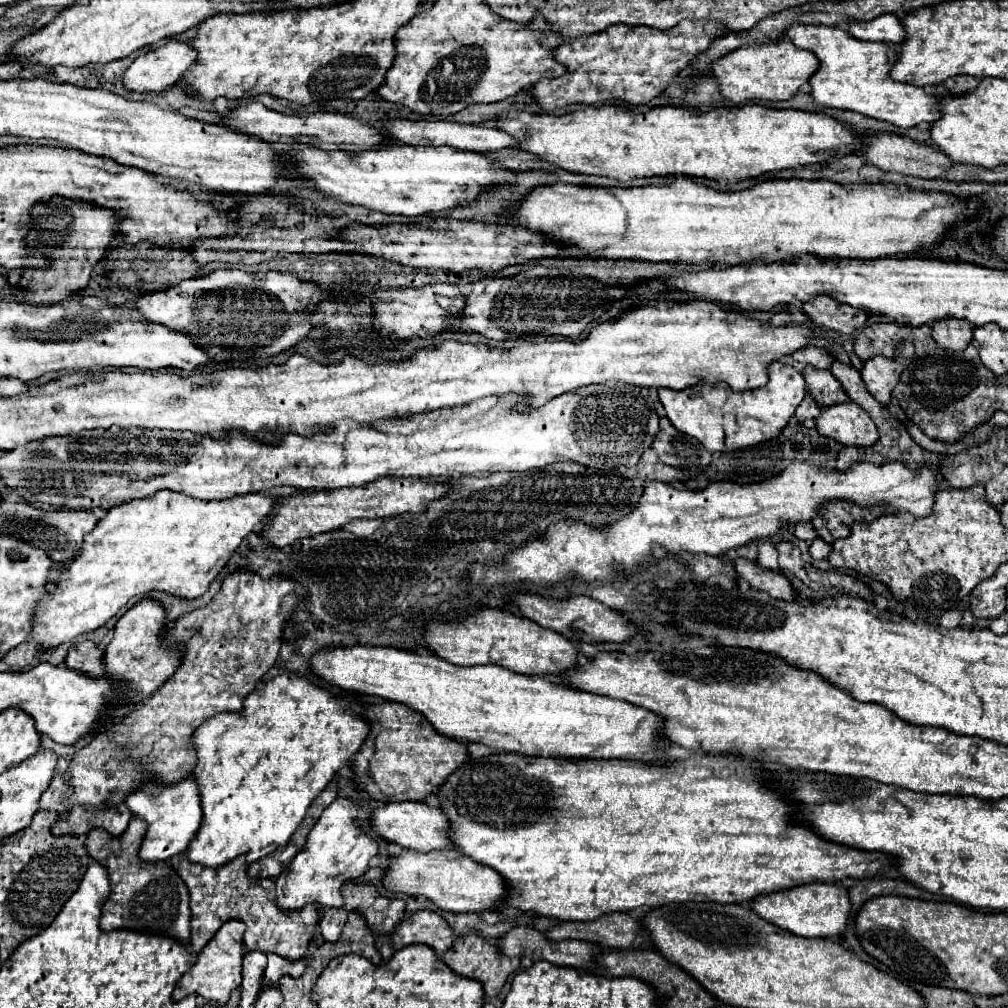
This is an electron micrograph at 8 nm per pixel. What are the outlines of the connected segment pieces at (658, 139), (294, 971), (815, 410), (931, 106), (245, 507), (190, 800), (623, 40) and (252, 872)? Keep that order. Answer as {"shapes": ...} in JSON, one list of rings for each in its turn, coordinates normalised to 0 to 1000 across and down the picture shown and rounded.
{"shapes":[[[[749,102],[737,106],[709,106],[699,114],[684,114],[678,106],[648,106],[642,112],[630,112],[614,104],[596,104],[582,106],[580,110],[563,112],[557,116],[551,114],[531,114],[525,106],[505,108],[491,116],[491,128],[505,134],[513,134],[513,146],[517,150],[529,152],[533,160],[543,160],[545,164],[557,166],[568,172],[598,174],[612,178],[616,182],[628,176],[644,174],[688,174],[711,178],[717,184],[729,182],[735,178],[753,176],[761,170],[773,170],[791,164],[818,162],[822,156],[836,156],[850,148],[850,136],[842,130],[840,124],[824,118],[818,112],[801,112],[789,108],[763,108]]],[[[309,934],[307,938],[307,943],[303,949],[299,949],[297,953],[285,953],[281,949],[277,949],[275,945],[265,945],[265,959],[263,959],[263,969],[261,969],[261,975],[263,977],[273,977],[281,967],[289,967],[289,969],[297,969],[301,967],[301,963],[305,961],[307,957],[307,949],[309,945],[314,941],[314,936]]],[[[801,392],[801,394],[799,394],[799,398],[791,404],[789,414],[791,414],[791,418],[793,418],[793,420],[797,420],[799,416],[805,416],[805,414],[809,416],[813,410],[814,410],[814,404],[813,404],[813,402],[811,402],[811,400]]],[[[785,25],[779,37],[793,49],[809,53],[813,59],[813,68],[805,74],[805,96],[814,106],[842,108],[866,118],[882,120],[890,126],[902,128],[916,120],[928,120],[932,116],[930,98],[918,92],[914,86],[886,80],[882,68],[888,63],[890,51],[880,43],[862,43],[844,37],[834,27],[818,25]]],[[[160,485],[158,489],[144,493],[142,497],[128,497],[126,501],[108,505],[106,511],[96,519],[96,523],[86,529],[80,551],[74,553],[68,564],[63,566],[57,576],[57,584],[51,588],[51,592],[39,598],[33,632],[29,636],[35,636],[37,640],[41,640],[41,644],[70,638],[70,634],[78,632],[80,628],[102,622],[132,590],[142,590],[152,584],[186,594],[201,590],[211,574],[225,561],[231,547],[257,519],[261,519],[271,509],[271,503],[273,493],[259,489],[233,491],[219,497],[197,497],[193,493],[186,493],[184,489]]],[[[191,769],[170,779],[154,773],[144,773],[132,787],[126,789],[124,797],[130,807],[138,809],[142,814],[148,816],[146,828],[138,842],[138,850],[142,850],[142,854],[166,854],[168,850],[184,844],[191,834],[193,824],[197,824],[199,820],[201,803],[197,795],[197,779]]],[[[701,19],[676,21],[662,31],[646,29],[642,25],[606,25],[606,29],[600,29],[598,33],[572,37],[570,41],[555,45],[551,59],[563,66],[564,74],[531,82],[527,94],[541,110],[559,108],[570,102],[588,104],[612,98],[640,104],[648,96],[656,94],[662,84],[717,33],[721,33],[719,25]]],[[[279,842],[253,854],[253,856],[249,856],[247,858],[247,870],[269,870],[269,872],[273,872],[281,864],[281,856],[277,854],[277,846],[279,846]]]]}

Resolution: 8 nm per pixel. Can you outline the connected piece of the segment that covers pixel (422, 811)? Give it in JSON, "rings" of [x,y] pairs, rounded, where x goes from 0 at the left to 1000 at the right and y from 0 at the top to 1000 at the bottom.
{"rings":[[[396,795],[374,803],[370,809],[370,820],[378,830],[382,830],[388,836],[396,836],[402,842],[426,846],[426,844],[449,840],[449,834],[445,830],[447,816],[443,814],[439,803],[418,795]]]}

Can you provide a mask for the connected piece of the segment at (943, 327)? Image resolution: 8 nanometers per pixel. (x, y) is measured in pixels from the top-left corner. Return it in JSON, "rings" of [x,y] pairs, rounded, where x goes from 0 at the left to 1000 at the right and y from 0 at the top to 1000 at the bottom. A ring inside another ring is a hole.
{"rings":[[[934,316],[924,322],[926,336],[939,348],[955,348],[965,338],[965,324],[957,316]]]}

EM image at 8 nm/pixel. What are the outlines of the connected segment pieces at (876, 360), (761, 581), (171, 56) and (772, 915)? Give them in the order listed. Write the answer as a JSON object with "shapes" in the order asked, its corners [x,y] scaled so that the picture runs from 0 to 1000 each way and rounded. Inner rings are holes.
{"shapes":[[[[870,352],[862,358],[858,358],[856,366],[854,366],[854,374],[856,374],[862,390],[876,402],[882,400],[884,388],[890,382],[892,372],[894,372],[892,362],[886,356],[880,356],[876,352]]],[[[731,555],[729,557],[729,564],[747,584],[759,586],[767,594],[775,594],[775,596],[789,596],[791,594],[789,584],[785,582],[783,574],[777,568],[769,568],[769,566],[757,564],[755,561],[745,559],[741,555]]],[[[168,39],[164,45],[138,55],[122,74],[122,82],[128,90],[162,90],[174,84],[182,72],[193,63],[193,49],[188,43]]],[[[803,876],[789,882],[769,884],[747,894],[747,902],[753,910],[763,916],[769,916],[775,922],[781,922],[795,930],[832,930],[840,922],[844,908],[842,884],[828,876]]]]}

